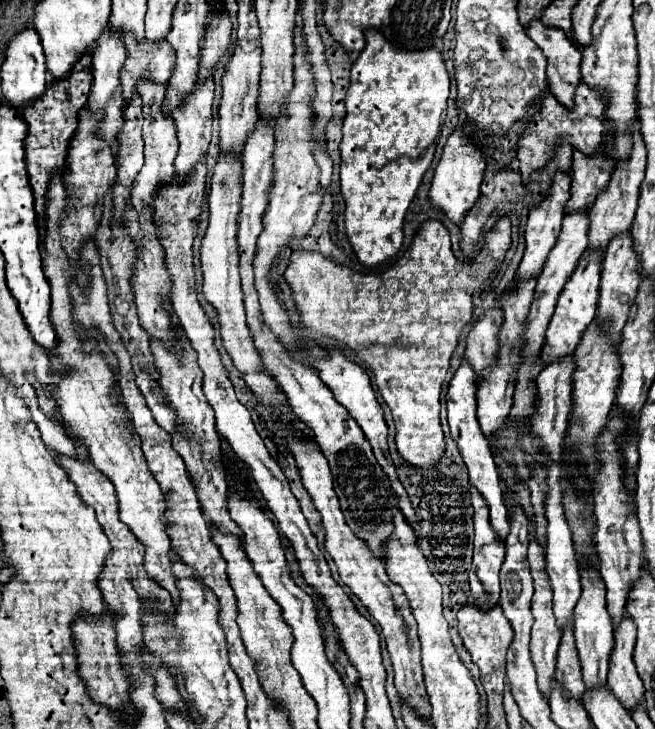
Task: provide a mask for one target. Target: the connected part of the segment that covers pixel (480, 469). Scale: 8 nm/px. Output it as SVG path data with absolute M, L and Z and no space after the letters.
M463 362L459 366L459 370L455 372L455 376L449 382L449 390L447 390L447 418L449 418L449 426L451 426L451 436L463 456L463 462L469 470L469 482L479 490L479 494L487 500L489 506L489 520L491 526L495 528L495 532L499 532L499 538L505 540L505 536L509 534L509 516L507 516L507 508L503 502L503 488L499 482L499 472L497 466L493 462L493 454L489 448L489 440L483 436L479 424L477 424L477 400L475 400L475 372L473 368Z

